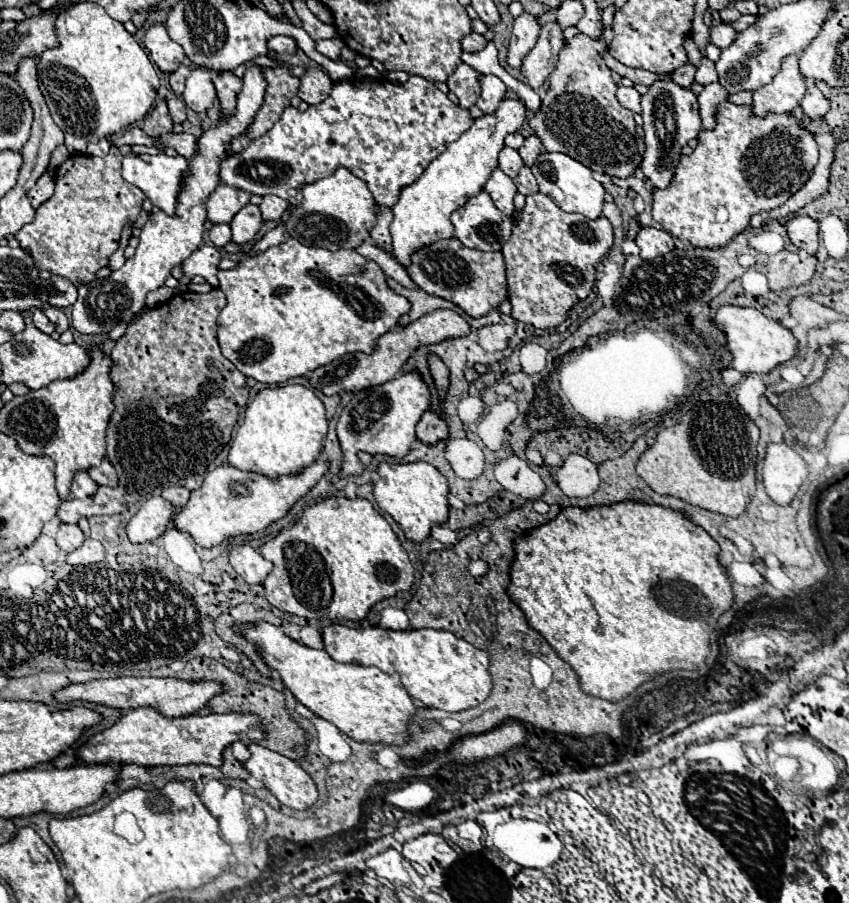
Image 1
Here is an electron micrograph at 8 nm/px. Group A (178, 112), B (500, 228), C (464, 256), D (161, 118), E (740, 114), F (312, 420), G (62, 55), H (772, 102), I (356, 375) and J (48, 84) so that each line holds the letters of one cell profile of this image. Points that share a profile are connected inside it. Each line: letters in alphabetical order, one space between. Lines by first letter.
A
B
C
D
E
F
G J
H
I

